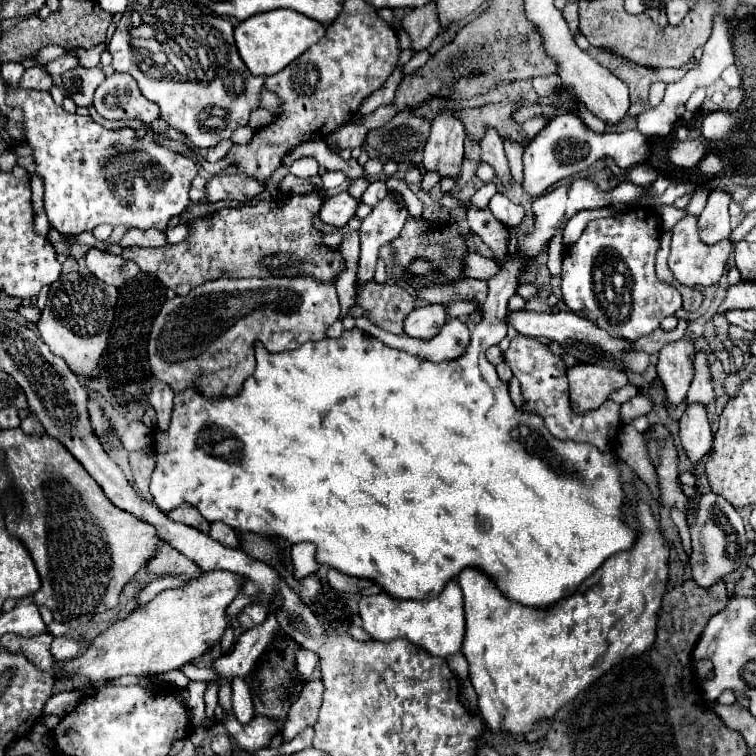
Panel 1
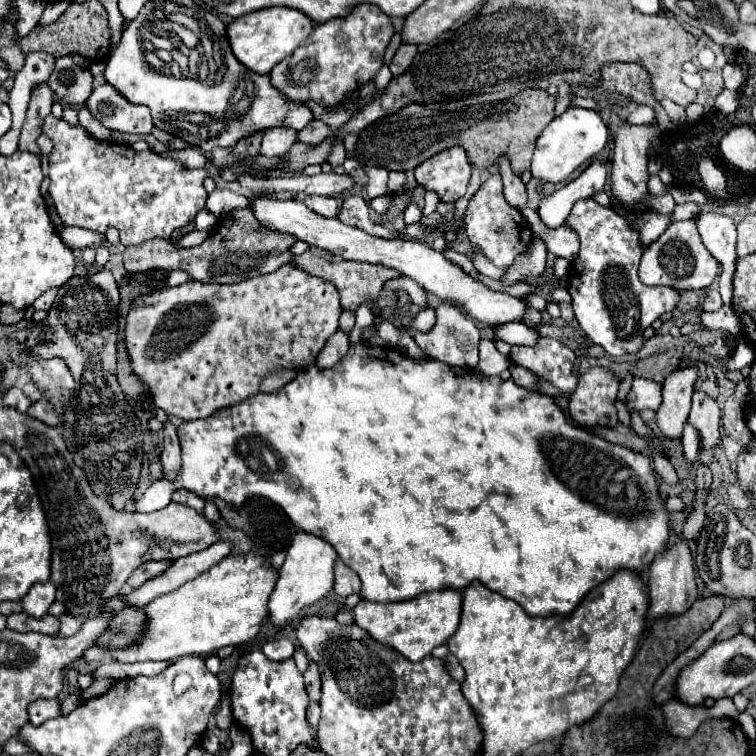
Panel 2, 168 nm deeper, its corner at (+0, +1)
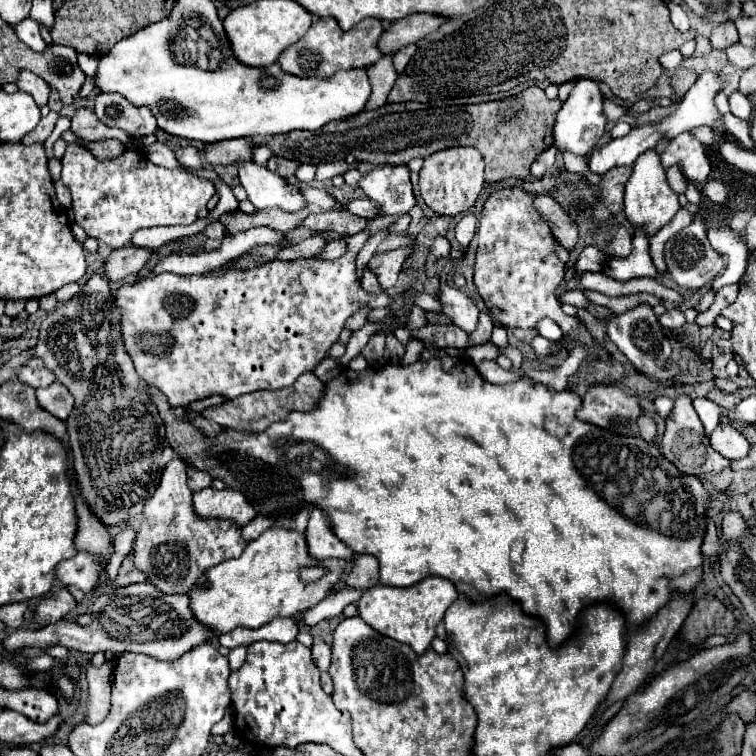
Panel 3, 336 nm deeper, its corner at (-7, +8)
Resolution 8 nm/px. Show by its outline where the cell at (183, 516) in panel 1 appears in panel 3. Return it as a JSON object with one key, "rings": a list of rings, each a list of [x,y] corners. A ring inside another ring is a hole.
{"rings":[[[188,468],[188,486],[192,492],[198,492],[198,490],[204,490],[204,488],[210,488],[212,486],[212,478],[206,474],[206,472],[200,472],[196,468]]]}

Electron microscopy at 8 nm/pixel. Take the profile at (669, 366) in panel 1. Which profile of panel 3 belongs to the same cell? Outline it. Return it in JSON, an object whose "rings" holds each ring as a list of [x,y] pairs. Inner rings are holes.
{"rings":[[[680,394],[674,400],[674,408],[670,412],[670,416],[666,418],[666,430],[664,430],[664,438],[662,438],[662,454],[666,456],[666,460],[670,460],[682,474],[708,474],[708,472],[720,472],[722,468],[726,468],[730,462],[722,456],[718,456],[714,450],[710,450],[710,442],[708,436],[702,430],[702,422],[692,406],[692,398],[686,394]]]}

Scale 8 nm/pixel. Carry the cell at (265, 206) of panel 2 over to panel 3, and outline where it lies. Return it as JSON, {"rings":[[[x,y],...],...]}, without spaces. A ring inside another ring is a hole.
{"rings":[[[244,162],[238,166],[238,178],[256,210],[282,208],[286,212],[300,212],[308,206],[298,186],[256,162]]]}

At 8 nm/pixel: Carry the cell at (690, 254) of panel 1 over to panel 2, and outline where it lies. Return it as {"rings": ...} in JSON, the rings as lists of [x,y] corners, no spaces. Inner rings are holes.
{"rings":[[[685,219],[673,223],[655,243],[651,243],[641,257],[639,279],[645,285],[667,285],[677,291],[685,289],[707,289],[719,275],[719,263],[715,257],[701,245],[701,237],[695,225],[695,219]]]}

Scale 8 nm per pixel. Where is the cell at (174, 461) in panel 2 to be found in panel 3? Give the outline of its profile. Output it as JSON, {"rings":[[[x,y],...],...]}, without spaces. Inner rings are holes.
{"rings":[[[176,456],[172,458],[166,468],[162,470],[162,478],[160,478],[160,484],[154,492],[154,496],[148,500],[148,504],[144,506],[144,520],[142,520],[142,526],[138,530],[138,536],[136,536],[136,542],[134,542],[134,560],[136,560],[136,566],[146,572],[148,576],[148,582],[154,584],[156,588],[160,588],[162,592],[166,594],[186,594],[192,586],[196,584],[202,584],[202,578],[204,578],[204,572],[228,558],[234,558],[234,556],[240,556],[246,542],[240,538],[240,528],[234,526],[234,522],[216,522],[216,520],[200,520],[194,516],[192,512],[192,492],[186,484],[188,476],[186,476],[186,470],[188,470],[188,462],[184,456]]]}

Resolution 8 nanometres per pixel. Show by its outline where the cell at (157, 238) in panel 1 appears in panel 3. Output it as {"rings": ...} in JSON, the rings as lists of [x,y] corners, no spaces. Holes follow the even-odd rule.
{"rings":[[[342,206],[340,210],[332,210],[332,212],[322,212],[322,214],[310,214],[302,224],[302,228],[308,230],[332,230],[338,234],[358,234],[360,230],[366,228],[366,218],[354,216],[352,212],[348,212],[346,206]]]}

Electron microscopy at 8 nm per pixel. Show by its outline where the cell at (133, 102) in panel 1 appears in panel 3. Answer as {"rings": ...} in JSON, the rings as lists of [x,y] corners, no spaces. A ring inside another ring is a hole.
{"rings":[[[100,92],[94,102],[94,112],[106,126],[122,128],[134,138],[152,134],[158,128],[154,114],[146,106],[136,108],[118,92]]]}

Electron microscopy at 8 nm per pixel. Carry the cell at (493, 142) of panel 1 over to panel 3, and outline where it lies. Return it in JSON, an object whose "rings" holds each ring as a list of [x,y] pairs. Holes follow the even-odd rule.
{"rings":[[[530,194],[534,208],[540,212],[540,216],[550,224],[554,238],[568,250],[574,248],[578,240],[578,226],[576,222],[560,208],[556,200],[552,200],[548,194]]]}

